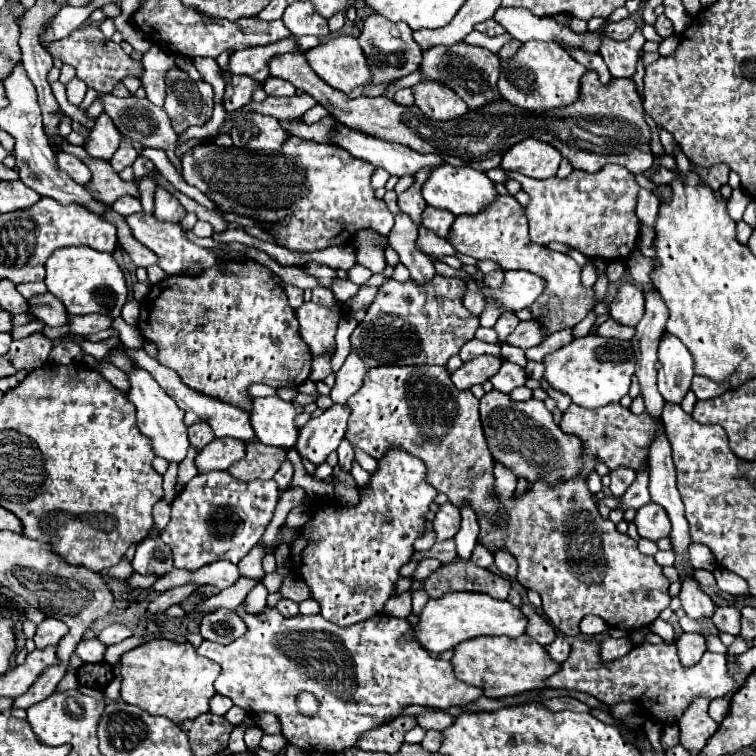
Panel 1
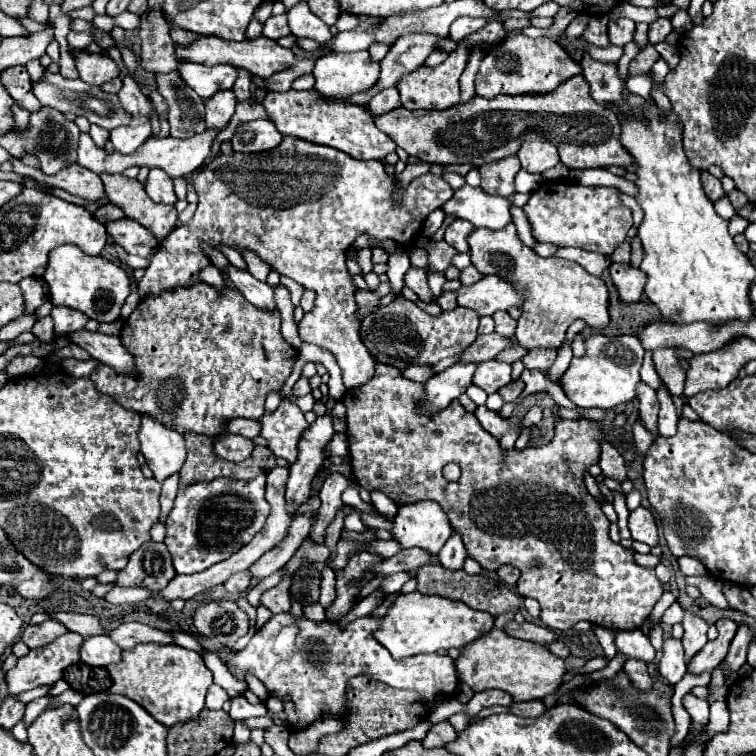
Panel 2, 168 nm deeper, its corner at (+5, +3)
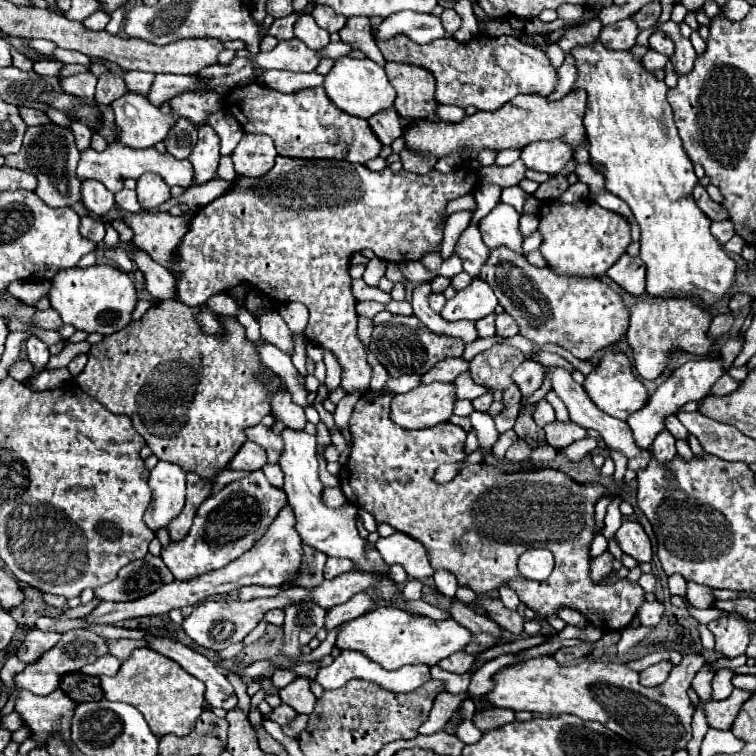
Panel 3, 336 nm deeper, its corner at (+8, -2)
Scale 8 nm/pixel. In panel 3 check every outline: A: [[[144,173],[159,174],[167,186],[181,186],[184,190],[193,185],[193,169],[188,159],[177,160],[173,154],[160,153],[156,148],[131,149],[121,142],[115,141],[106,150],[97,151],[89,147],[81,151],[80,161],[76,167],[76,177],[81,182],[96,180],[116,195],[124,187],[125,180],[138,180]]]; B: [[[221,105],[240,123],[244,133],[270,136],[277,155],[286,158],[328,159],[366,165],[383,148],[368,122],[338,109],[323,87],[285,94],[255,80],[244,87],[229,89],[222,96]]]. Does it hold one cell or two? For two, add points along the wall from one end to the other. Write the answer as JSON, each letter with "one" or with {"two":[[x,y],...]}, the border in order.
{"A":"one","B":"one"}

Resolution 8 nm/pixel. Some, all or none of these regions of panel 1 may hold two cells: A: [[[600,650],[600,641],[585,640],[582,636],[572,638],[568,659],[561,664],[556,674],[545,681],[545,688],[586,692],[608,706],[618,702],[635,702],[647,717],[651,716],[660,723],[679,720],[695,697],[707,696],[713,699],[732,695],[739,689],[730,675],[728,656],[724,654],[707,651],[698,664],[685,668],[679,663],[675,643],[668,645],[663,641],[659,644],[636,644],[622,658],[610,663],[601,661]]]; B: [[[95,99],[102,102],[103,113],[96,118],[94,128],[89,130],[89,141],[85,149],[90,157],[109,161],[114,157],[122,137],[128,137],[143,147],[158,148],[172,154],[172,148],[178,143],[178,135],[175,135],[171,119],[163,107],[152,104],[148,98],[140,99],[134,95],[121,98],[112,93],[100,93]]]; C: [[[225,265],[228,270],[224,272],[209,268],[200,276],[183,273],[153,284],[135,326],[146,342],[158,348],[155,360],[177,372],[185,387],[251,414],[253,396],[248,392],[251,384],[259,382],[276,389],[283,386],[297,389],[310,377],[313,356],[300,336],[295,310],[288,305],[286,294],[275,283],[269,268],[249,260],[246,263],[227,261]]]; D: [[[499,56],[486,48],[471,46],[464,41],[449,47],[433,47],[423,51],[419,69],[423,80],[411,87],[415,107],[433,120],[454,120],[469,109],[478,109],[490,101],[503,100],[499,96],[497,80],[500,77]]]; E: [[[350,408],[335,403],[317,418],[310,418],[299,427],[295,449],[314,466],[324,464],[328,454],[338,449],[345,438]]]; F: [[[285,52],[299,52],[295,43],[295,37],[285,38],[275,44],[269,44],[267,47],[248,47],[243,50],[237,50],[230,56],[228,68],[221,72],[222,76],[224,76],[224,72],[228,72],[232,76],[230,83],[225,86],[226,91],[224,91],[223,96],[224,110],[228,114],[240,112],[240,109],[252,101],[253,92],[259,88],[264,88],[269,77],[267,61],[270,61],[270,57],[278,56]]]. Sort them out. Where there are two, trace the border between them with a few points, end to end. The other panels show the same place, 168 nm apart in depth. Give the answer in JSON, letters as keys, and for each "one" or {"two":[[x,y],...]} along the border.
{"A":"one","B":{"two":[[103,113],[111,119],[111,122],[122,136]]},"C":"one","D":{"two":[[423,79],[441,81],[465,103],[468,109]]},"E":"one","F":{"two":[[232,76],[238,74],[245,75],[263,86]]}}

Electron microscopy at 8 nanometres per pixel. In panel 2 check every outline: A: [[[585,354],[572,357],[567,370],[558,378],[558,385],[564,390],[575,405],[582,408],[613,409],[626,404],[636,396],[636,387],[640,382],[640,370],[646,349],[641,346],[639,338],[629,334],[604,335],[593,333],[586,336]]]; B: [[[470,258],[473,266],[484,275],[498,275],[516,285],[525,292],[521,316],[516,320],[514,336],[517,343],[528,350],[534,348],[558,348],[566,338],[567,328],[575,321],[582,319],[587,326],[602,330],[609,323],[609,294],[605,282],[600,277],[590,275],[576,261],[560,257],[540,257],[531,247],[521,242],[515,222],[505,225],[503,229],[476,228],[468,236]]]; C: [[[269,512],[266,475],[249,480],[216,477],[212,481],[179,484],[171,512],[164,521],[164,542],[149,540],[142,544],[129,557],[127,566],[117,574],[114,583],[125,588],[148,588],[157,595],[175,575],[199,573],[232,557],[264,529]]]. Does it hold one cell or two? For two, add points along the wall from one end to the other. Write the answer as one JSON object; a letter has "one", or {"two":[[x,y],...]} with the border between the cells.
{"A":"one","B":"one","C":{"two":[[164,542],[171,558],[172,567],[178,573]]}}

